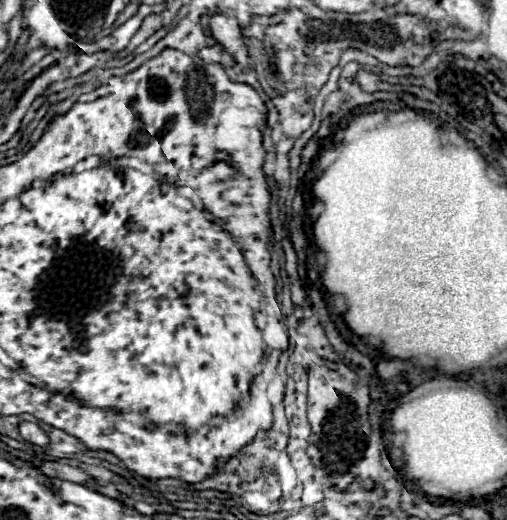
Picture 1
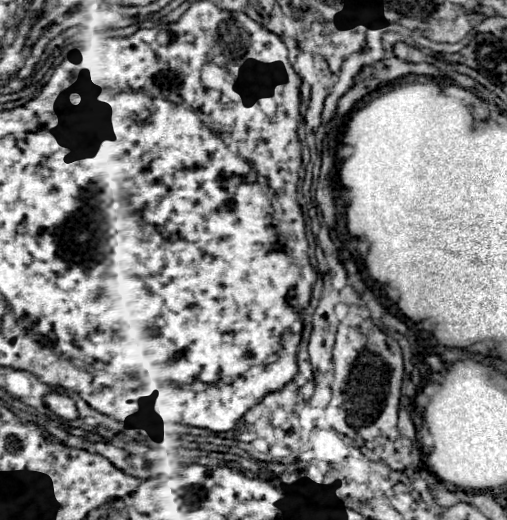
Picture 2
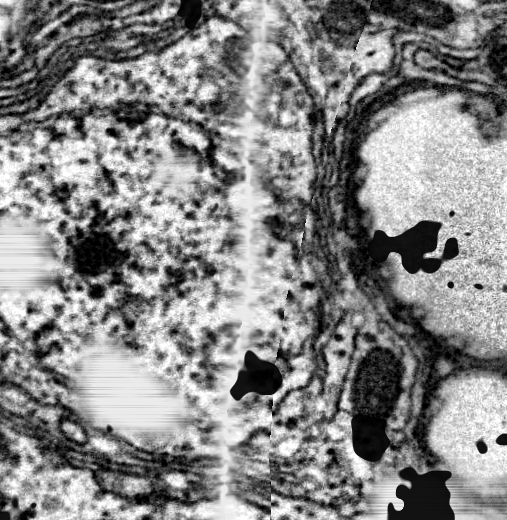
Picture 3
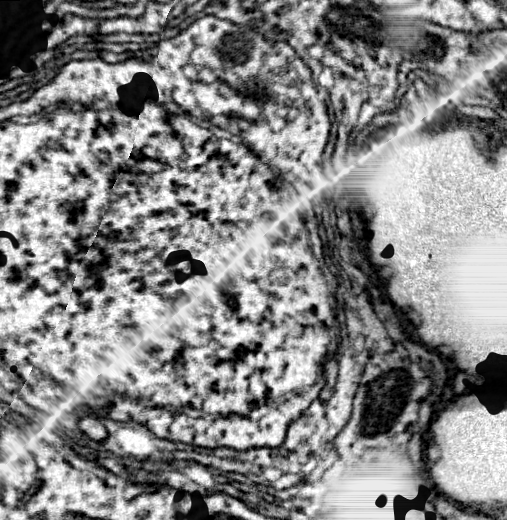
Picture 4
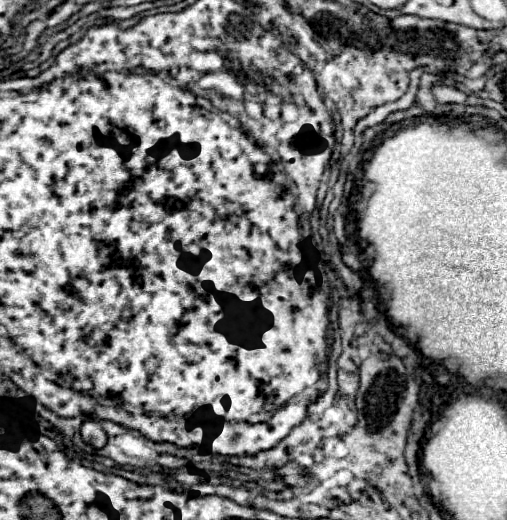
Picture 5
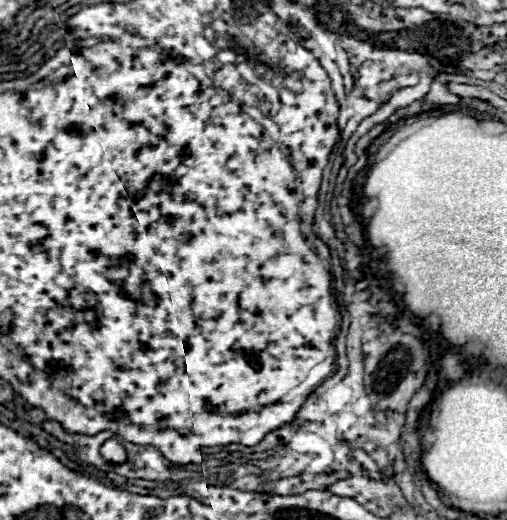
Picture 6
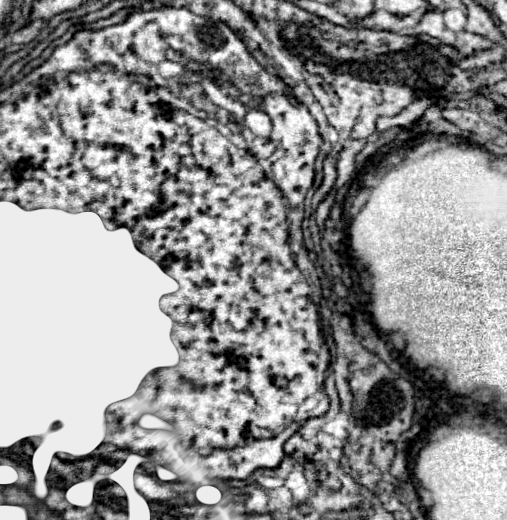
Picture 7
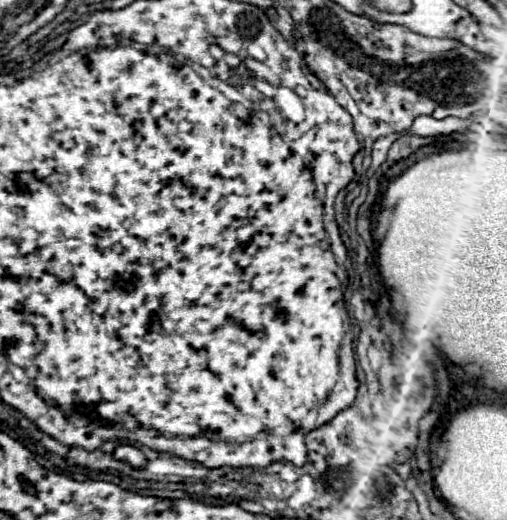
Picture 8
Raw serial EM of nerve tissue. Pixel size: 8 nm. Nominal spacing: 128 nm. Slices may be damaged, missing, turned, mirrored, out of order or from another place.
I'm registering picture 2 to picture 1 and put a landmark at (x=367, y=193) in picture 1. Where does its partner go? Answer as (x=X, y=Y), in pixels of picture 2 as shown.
(x=392, y=156)

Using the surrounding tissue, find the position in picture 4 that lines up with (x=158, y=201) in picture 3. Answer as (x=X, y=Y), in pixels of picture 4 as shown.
(x=168, y=198)

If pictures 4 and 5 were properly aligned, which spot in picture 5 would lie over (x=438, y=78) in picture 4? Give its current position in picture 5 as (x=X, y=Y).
(x=444, y=68)

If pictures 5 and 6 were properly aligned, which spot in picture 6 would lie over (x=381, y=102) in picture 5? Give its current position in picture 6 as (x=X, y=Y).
(x=383, y=89)

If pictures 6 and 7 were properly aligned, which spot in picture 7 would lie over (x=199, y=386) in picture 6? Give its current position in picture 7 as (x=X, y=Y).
(x=188, y=414)

